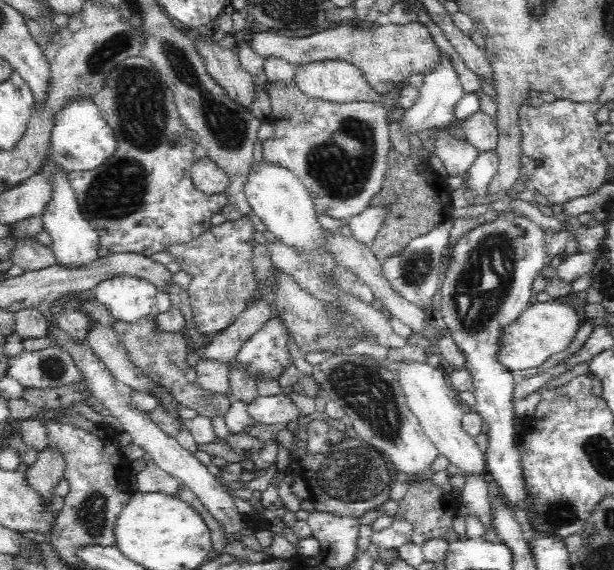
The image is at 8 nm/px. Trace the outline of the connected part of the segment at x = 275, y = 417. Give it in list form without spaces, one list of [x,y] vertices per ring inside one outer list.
[[[277,394],[269,398],[255,397],[247,404],[247,415],[260,425],[287,424],[299,419],[299,407],[286,395]]]

